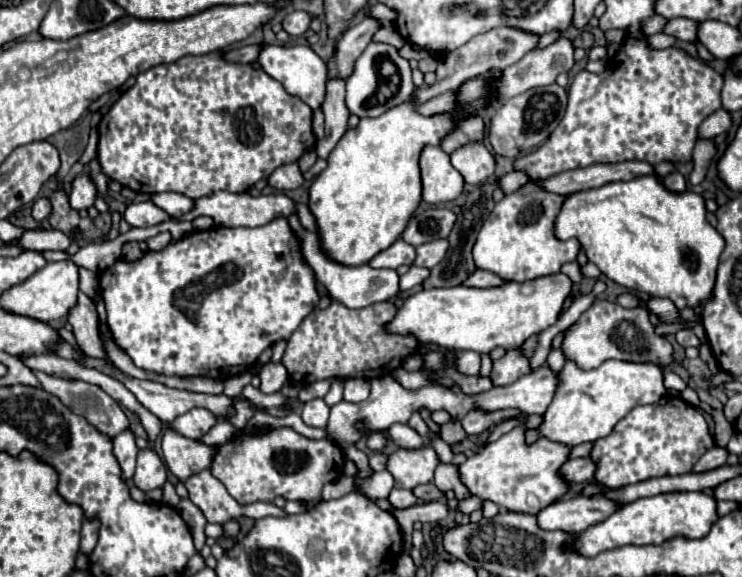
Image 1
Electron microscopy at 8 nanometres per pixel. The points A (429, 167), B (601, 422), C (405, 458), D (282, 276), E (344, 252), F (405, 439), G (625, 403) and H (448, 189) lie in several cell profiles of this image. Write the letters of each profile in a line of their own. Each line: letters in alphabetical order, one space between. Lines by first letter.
A H
B G
C
D
E
F

